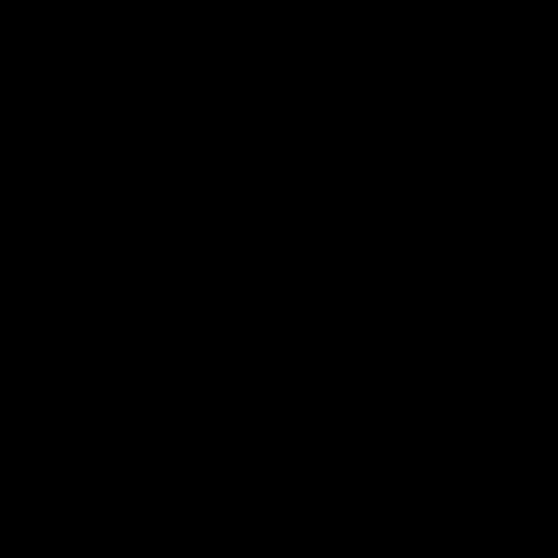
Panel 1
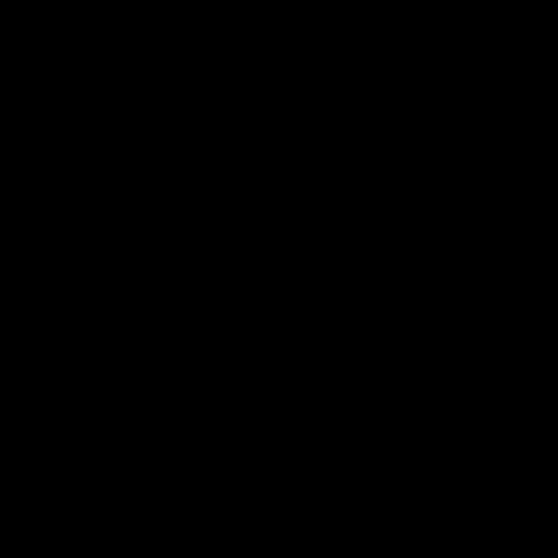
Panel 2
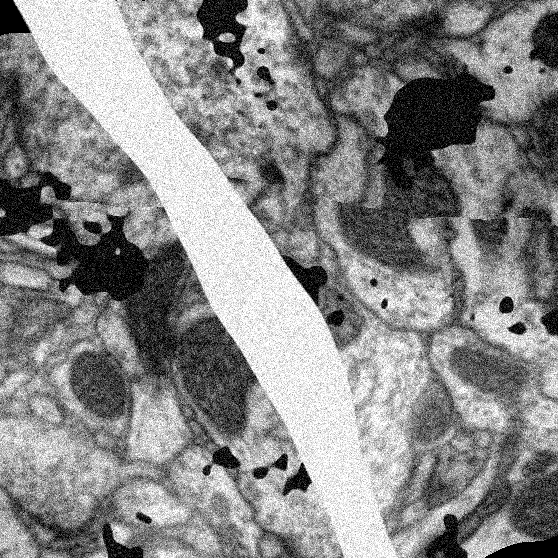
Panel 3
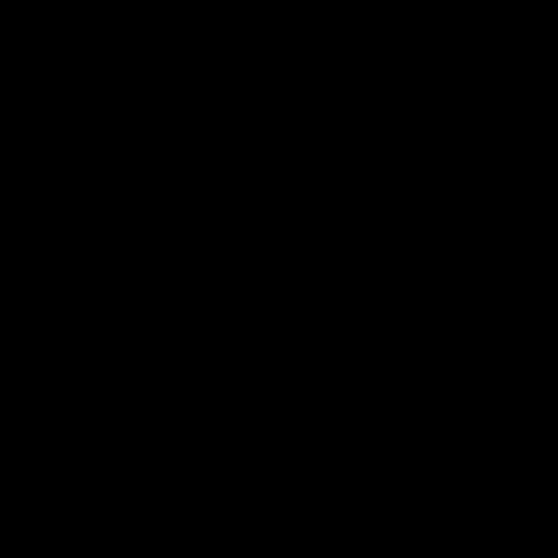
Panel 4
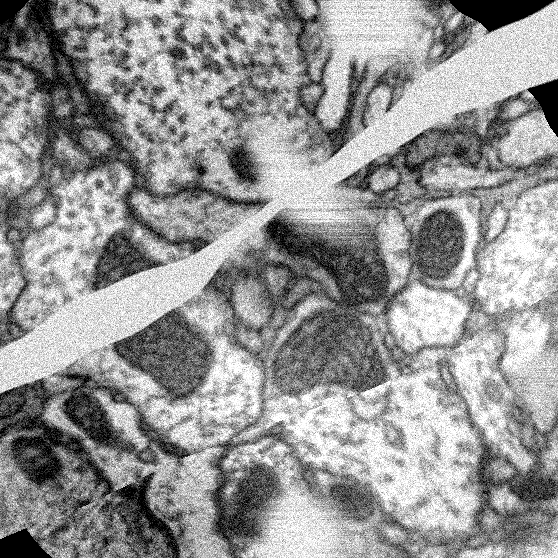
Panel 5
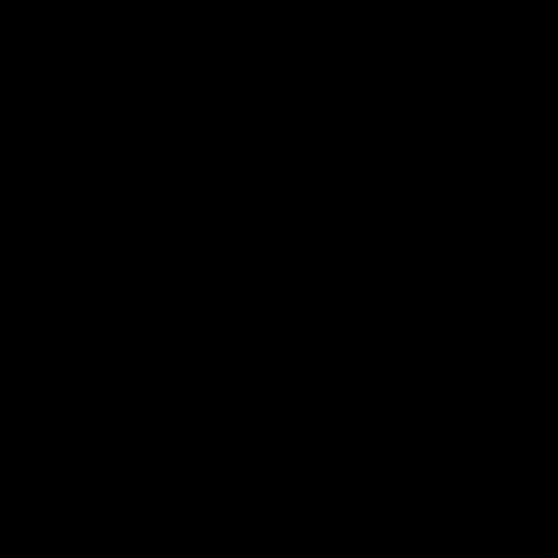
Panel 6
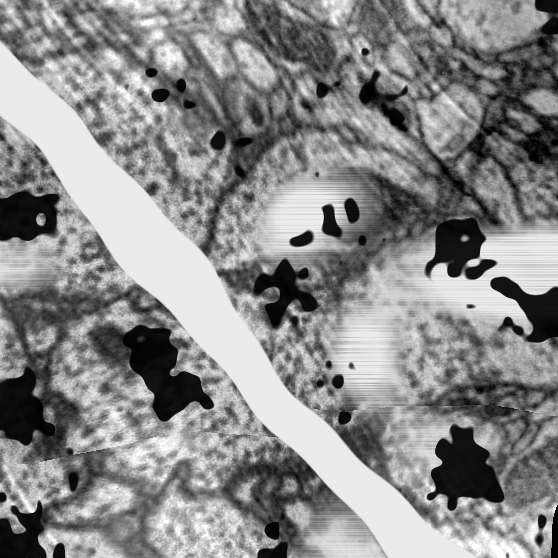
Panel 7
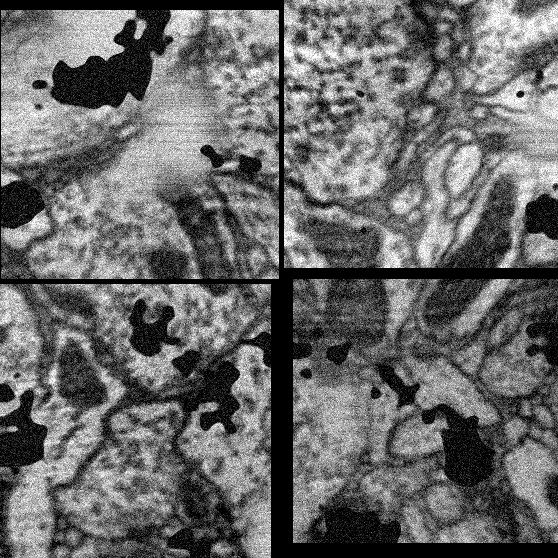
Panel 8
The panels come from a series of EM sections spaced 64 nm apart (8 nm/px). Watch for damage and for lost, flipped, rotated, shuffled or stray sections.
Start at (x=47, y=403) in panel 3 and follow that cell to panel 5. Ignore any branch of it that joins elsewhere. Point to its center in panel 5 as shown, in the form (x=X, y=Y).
(x=496, y=219)

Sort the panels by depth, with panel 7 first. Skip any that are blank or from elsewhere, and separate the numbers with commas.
7, 8, 5, 3

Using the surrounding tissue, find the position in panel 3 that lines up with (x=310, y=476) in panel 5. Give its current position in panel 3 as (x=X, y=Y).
(x=438, y=386)

